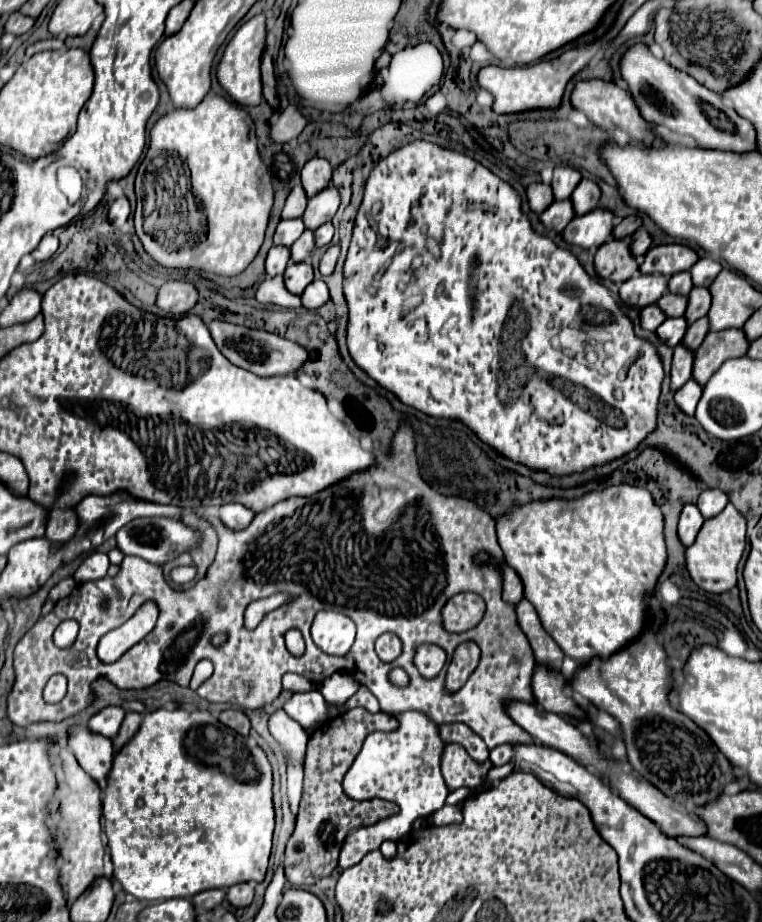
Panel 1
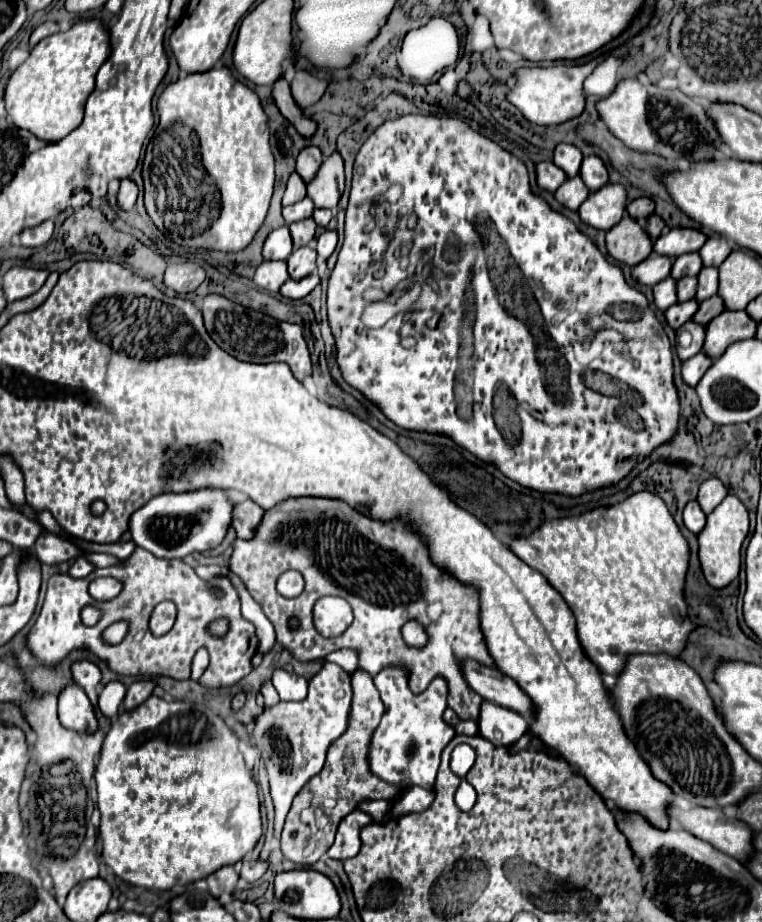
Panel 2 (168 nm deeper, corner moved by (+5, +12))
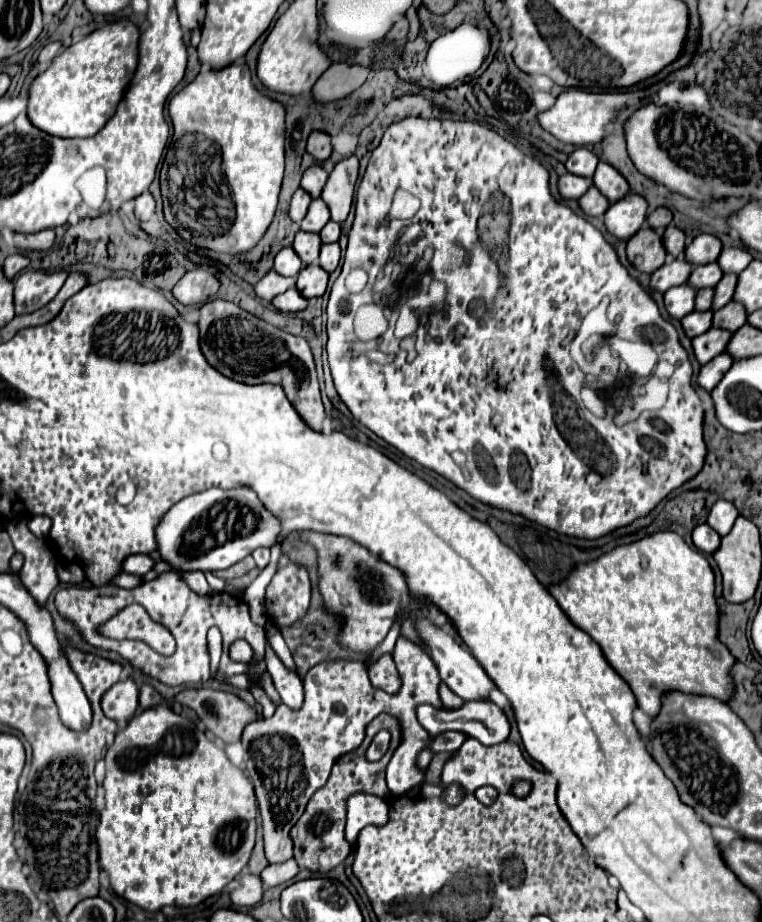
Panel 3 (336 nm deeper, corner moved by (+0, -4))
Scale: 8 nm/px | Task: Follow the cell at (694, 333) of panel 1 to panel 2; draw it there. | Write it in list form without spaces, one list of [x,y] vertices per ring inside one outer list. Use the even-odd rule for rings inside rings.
[[[711,296],[699,304],[699,310],[695,312],[693,322],[705,326],[705,324],[709,324],[709,320],[719,316],[721,312],[723,312],[723,300],[719,296]]]

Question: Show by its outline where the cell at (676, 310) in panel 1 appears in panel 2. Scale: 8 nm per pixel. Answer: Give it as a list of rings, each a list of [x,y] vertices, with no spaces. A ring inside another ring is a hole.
[[[683,278],[677,280],[677,302],[687,302],[695,296],[697,288],[697,278]]]

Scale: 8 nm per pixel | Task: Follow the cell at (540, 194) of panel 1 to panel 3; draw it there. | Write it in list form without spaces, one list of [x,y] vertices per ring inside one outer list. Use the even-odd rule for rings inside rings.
[[[564,174],[560,176],[558,180],[558,188],[560,188],[560,194],[564,198],[580,198],[584,196],[584,192],[592,186],[592,178],[584,178],[584,176],[576,176],[576,174]]]

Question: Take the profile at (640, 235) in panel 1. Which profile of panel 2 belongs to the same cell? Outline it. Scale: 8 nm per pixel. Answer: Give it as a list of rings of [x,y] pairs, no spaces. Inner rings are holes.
[[[651,214],[649,218],[647,218],[647,224],[645,224],[645,232],[651,236],[651,240],[657,240],[657,236],[661,234],[661,230],[663,230],[663,220],[659,218],[659,216],[655,216],[655,214]]]

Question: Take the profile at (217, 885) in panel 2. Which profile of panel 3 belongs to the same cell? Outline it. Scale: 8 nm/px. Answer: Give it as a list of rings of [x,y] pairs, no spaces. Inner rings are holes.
[[[244,874],[230,884],[230,898],[236,906],[254,906],[262,900],[262,894],[262,880],[256,874]]]

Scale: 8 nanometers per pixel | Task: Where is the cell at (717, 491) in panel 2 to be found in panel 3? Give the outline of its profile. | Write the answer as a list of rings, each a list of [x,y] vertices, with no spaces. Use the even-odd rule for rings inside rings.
[[[720,498],[720,500],[712,506],[712,510],[710,510],[708,524],[710,524],[720,536],[726,536],[726,534],[732,530],[736,518],[738,518],[736,506],[734,506],[732,502]]]

